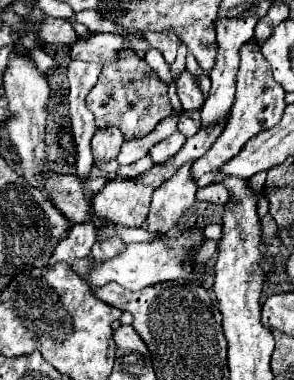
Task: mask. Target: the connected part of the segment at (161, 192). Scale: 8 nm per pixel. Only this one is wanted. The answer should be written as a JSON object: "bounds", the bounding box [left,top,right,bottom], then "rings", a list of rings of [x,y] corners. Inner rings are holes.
{"bounds":[147,163,197,237],"rings":[[[185,163],[171,179],[167,179],[155,193],[151,201],[151,211],[147,217],[147,231],[165,237],[183,213],[195,203],[197,185],[189,175],[191,163]]]}

